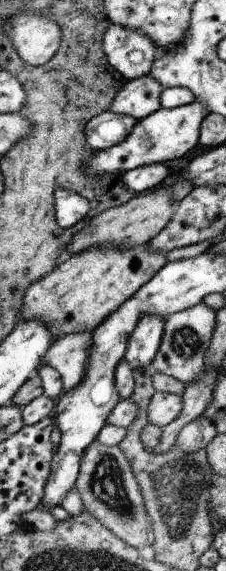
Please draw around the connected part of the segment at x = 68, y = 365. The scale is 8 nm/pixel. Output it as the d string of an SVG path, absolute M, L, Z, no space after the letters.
M92 332L71 334L55 340L41 358L38 370L42 366L55 368L63 378L64 394L70 392L84 376L91 340Z

